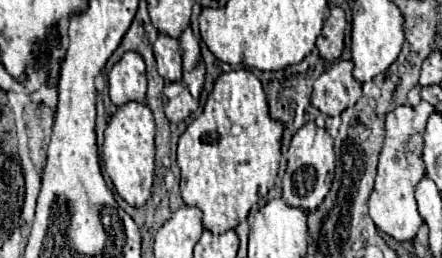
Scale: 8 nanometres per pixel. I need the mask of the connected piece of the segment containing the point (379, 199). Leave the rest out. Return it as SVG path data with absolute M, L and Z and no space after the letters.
M396 109L386 115L386 139L380 153L378 163L378 175L376 175L376 187L370 195L368 207L370 217L376 223L380 231L400 239L414 239L416 231L424 223L420 219L420 213L416 209L414 199L414 187L424 177L424 161L422 161L422 145L396 145Z

